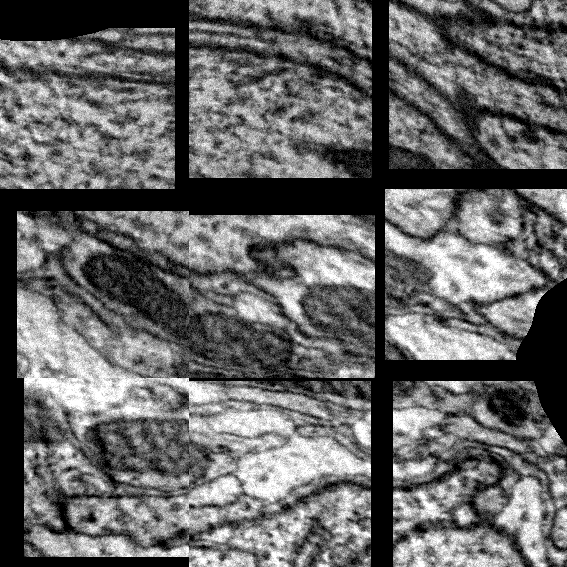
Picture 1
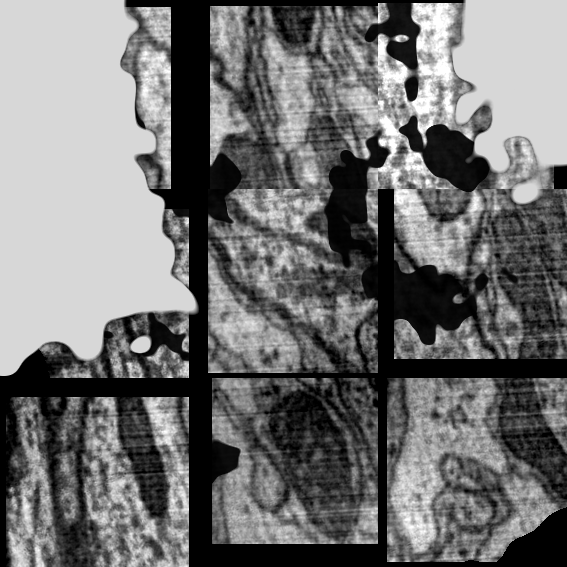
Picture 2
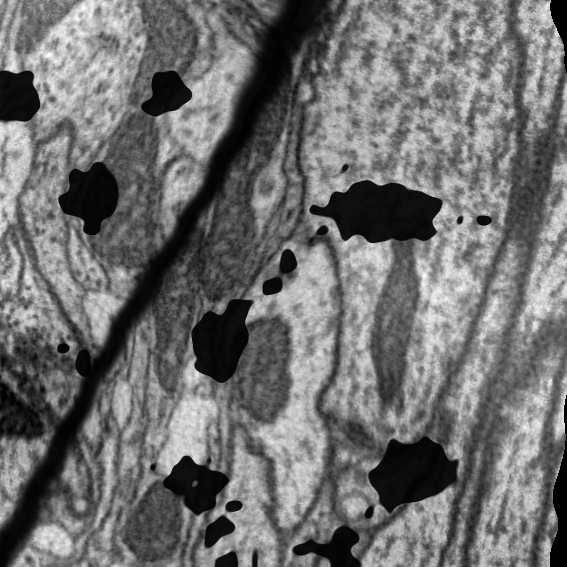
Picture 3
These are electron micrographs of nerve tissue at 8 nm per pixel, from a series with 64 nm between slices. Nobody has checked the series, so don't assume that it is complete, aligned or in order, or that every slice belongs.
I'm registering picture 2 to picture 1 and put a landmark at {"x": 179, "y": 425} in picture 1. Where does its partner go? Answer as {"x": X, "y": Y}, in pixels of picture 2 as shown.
{"x": 291, "y": 463}

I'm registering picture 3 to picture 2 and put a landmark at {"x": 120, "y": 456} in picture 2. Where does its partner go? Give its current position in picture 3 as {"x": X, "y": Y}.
{"x": 412, "y": 360}

